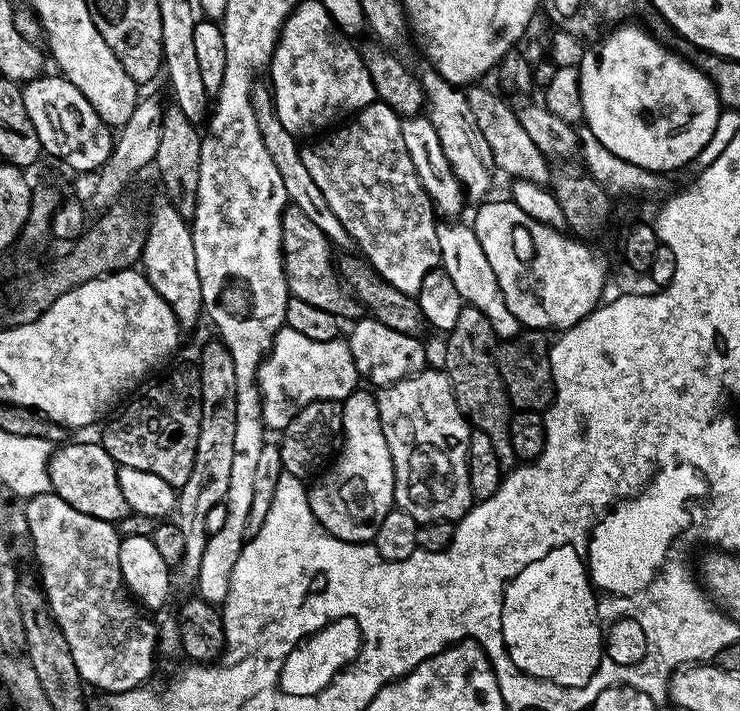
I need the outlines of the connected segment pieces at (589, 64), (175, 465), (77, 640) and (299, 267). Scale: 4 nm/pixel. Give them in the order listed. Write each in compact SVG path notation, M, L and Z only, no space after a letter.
M625 22L609 31L603 37L604 45L600 48L600 56L592 50L585 51L584 57L579 62L580 69L580 93L582 94L582 110L584 111L583 123L588 124L588 128L592 131L591 139L597 144L606 146L606 150L610 150L610 154L618 154L618 158L626 158L626 162L634 162L634 166L638 166L648 174L665 174L664 172L672 172L675 168L687 169L691 160L702 150L706 142L710 140L710 136L714 133L714 128L718 123L719 114L722 109L720 96L716 93L716 88L712 84L711 78L697 68L691 59L683 60L676 52L671 52L664 44L659 44L657 37L653 35L647 27L635 28L632 22Z
M182 366L168 373L162 380L149 383L104 430L100 443L119 467L149 471L165 479L172 488L179 489L189 481L197 452L201 425L201 382L199 369Z
M49 490L37 496L27 497L26 506L23 505L22 511L28 523L27 535L32 536L32 546L36 550L36 560L40 563L40 576L44 595L48 597L48 605L52 611L52 617L58 622L62 634L66 634L66 643L70 646L70 655L74 658L74 666L78 666L78 674L85 685L93 684L96 688L101 688L101 693L111 694L113 692L125 692L134 690L149 683L148 675L152 672L152 667L156 664L158 657L158 628L152 620L142 611L141 605L130 595L128 587L124 585L122 570L118 566L118 550L120 549L121 536L116 533L116 526L113 521L103 520L102 518L90 518L90 514L82 514L82 510L74 510L70 502L66 502L55 492Z
M289 206L284 209L282 218L282 250L284 251L284 277L288 283L288 291L302 302L310 302L313 306L334 314L337 318L361 315L362 308L355 296L344 287L337 261L332 260L334 247L326 234L318 230L310 222L305 211Z

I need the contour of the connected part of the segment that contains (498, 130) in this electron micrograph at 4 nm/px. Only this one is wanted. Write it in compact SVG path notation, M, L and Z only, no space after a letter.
M472 86L467 89L466 95L470 114L474 114L474 122L486 138L486 146L492 155L492 163L497 169L499 167L512 180L525 180L535 184L547 185L552 179L552 168L547 156L543 156L534 146L534 141L526 134L526 129L522 122L518 122L516 117L516 108L508 105L499 91L491 92L488 88L481 86Z

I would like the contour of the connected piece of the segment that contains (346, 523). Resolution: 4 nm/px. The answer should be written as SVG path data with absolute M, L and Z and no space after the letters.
M357 390L342 403L344 430L342 447L335 457L336 468L329 467L319 477L320 481L308 488L308 501L314 518L318 518L327 532L346 542L363 544L375 541L382 518L394 507L394 462L390 458L390 446L386 446L386 434L382 434L375 395L371 391Z

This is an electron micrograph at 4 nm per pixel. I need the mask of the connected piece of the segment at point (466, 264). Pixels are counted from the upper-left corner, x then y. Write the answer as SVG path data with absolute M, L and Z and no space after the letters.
M444 222L436 229L438 234L438 250L440 251L440 267L446 274L450 274L450 282L454 282L454 290L458 290L461 301L467 307L477 308L486 316L490 326L496 331L497 337L511 338L522 330L520 321L510 314L510 306L506 306L506 298L502 298L502 290L498 286L498 278L494 278L494 270L490 267L490 261L486 259L486 253L482 251L482 244L478 242L475 230L467 223Z

